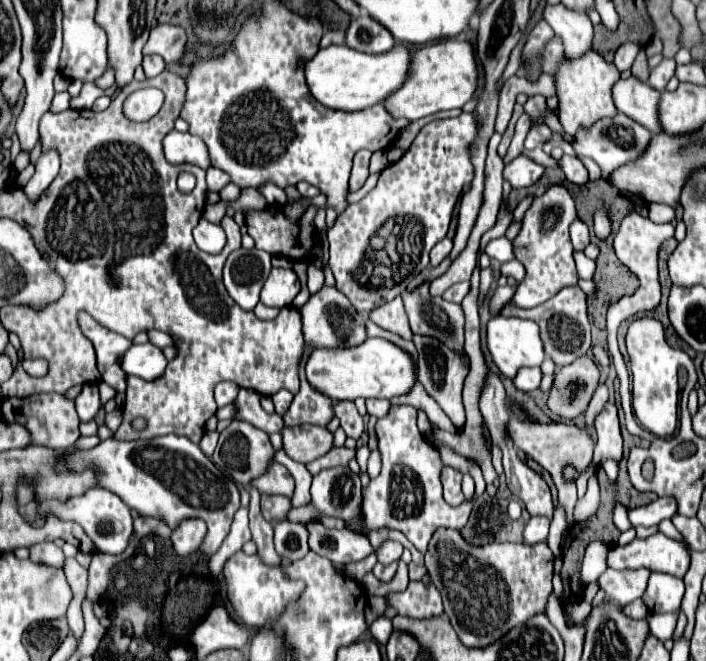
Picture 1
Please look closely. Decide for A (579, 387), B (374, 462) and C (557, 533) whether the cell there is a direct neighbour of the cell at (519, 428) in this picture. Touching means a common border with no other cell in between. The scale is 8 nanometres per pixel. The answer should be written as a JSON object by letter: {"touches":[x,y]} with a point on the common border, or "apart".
{"A":{"touches":[563,421]},"B":"apart","C":{"touches":[565,514]}}

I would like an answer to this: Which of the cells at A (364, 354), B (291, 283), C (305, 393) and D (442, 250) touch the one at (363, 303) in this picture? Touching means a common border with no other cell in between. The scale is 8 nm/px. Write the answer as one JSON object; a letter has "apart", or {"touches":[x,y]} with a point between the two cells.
{"A":"apart","B":"apart","C":"apart","D":{"touches":[431,249]}}

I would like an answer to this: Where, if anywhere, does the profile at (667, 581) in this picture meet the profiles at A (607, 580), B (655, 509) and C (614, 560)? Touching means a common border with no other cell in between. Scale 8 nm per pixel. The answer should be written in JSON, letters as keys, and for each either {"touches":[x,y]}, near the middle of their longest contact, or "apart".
{"A":{"touches":[645,585]},"B":"apart","C":{"touches":[667,573]}}

